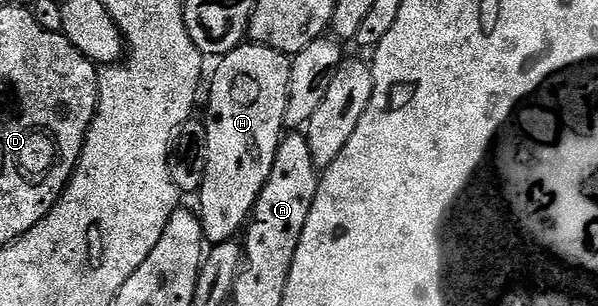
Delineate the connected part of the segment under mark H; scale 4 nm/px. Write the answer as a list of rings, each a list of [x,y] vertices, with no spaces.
[[[249,41],[243,42],[242,46],[232,49],[228,54],[221,56],[217,60],[218,68],[214,71],[214,76],[209,76],[208,87],[210,83],[210,104],[206,107],[206,115],[204,114],[204,122],[206,124],[206,132],[208,133],[208,169],[204,169],[204,181],[202,188],[196,193],[198,199],[198,207],[196,206],[196,214],[202,221],[202,233],[207,244],[226,243],[235,238],[234,235],[245,228],[250,214],[254,212],[256,201],[260,197],[260,189],[264,189],[264,185],[268,181],[268,177],[272,173],[272,161],[276,161],[276,153],[278,147],[284,138],[284,109],[288,105],[288,81],[290,80],[290,59],[282,55],[276,49],[265,47],[259,43]]]

